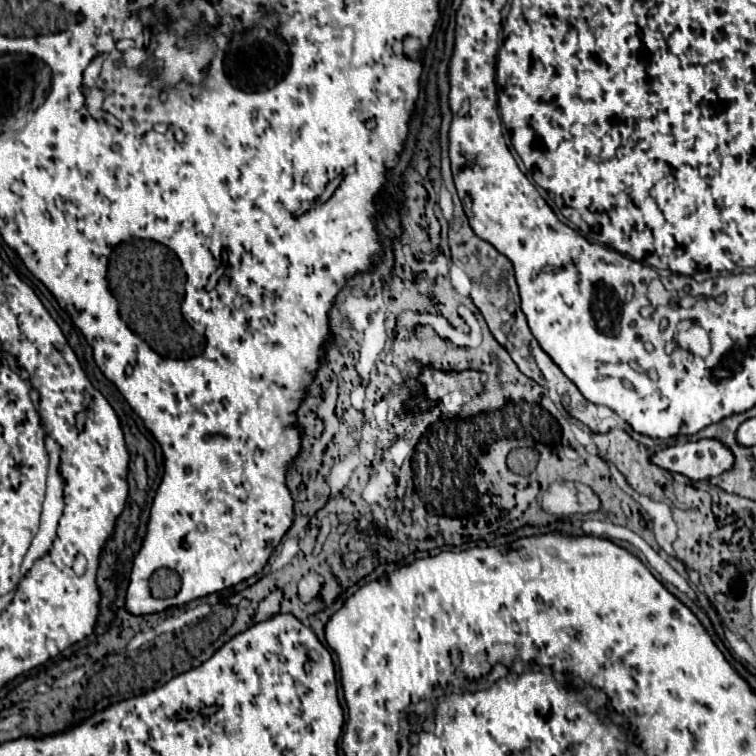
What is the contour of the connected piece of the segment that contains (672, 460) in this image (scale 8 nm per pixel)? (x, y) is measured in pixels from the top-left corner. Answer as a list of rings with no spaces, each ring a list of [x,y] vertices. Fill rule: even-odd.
[[[700,439],[696,443],[688,441],[684,445],[672,445],[656,451],[650,461],[666,471],[682,473],[692,481],[700,481],[728,471],[734,463],[734,457],[720,441]]]

